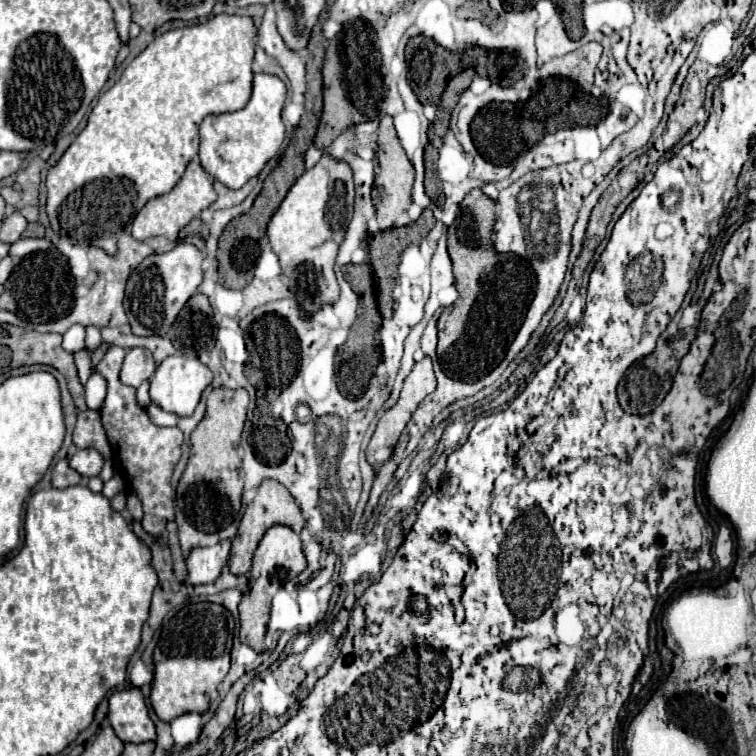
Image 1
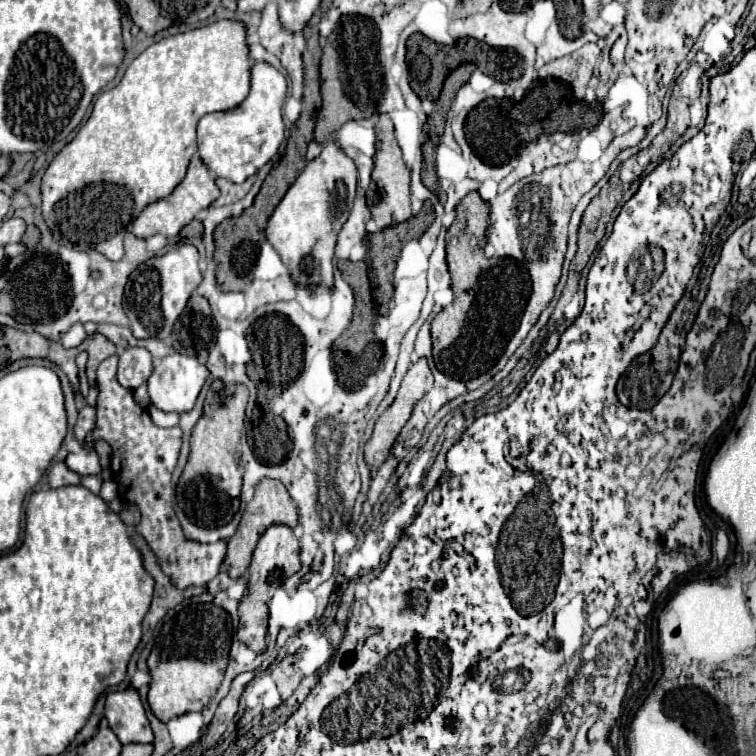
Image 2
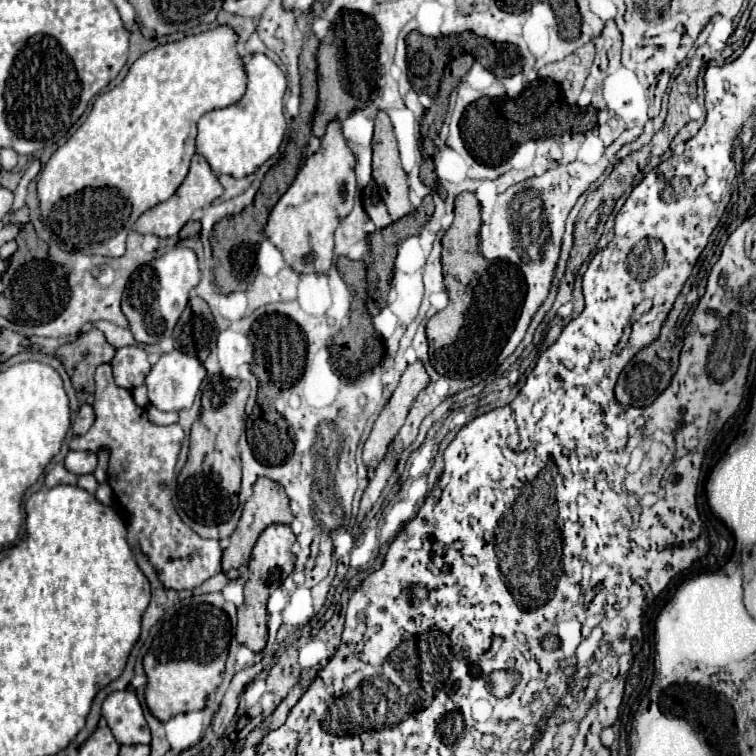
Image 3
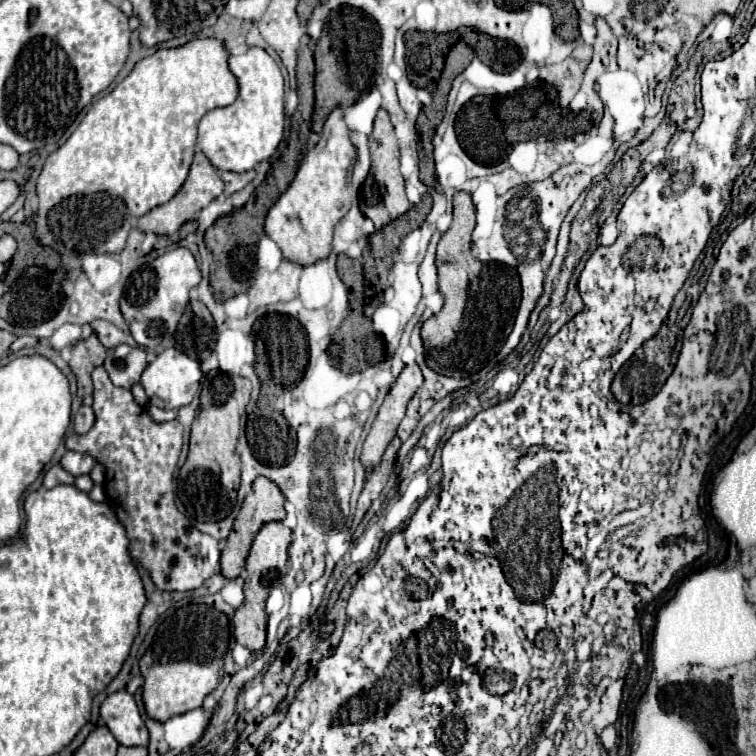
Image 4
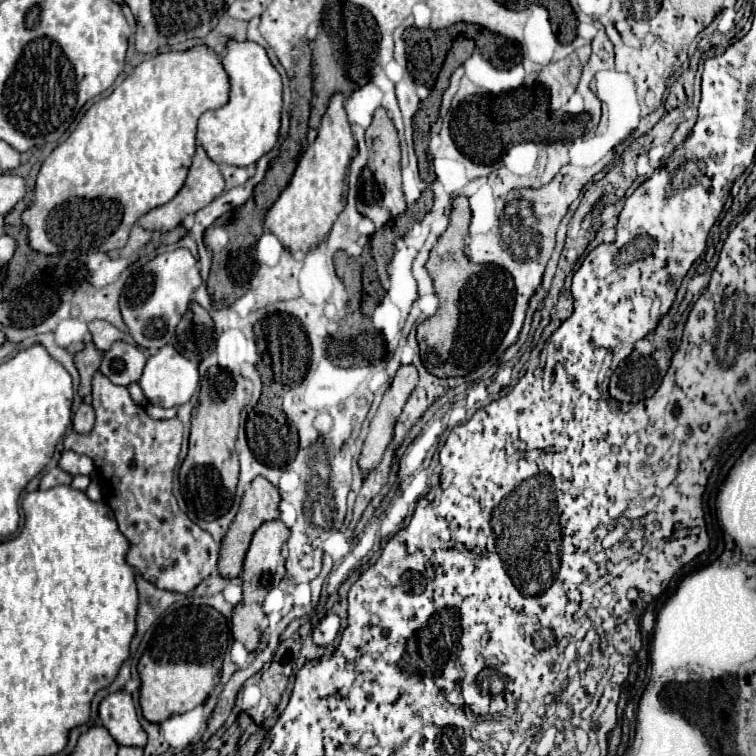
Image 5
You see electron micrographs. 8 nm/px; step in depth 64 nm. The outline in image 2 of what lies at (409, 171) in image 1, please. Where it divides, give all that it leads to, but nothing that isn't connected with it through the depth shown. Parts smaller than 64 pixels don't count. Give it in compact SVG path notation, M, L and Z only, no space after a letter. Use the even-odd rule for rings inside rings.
M380 114L376 122L376 158L374 158L374 170L372 170L372 180L376 186L370 186L366 190L366 202L372 212L372 218L376 220L378 230L394 226L398 222L404 222L412 216L410 210L410 170L402 162L400 146L394 136L394 126L388 114Z

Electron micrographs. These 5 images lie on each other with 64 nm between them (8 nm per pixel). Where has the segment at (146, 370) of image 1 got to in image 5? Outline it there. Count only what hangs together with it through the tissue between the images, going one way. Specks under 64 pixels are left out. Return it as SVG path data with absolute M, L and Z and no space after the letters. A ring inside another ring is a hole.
M114 342L108 352L102 356L100 372L114 384L128 386L130 382L138 382L146 364L146 356L140 348L128 342Z

